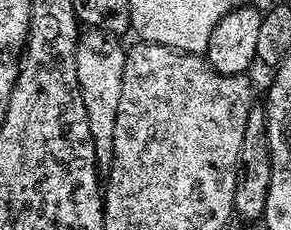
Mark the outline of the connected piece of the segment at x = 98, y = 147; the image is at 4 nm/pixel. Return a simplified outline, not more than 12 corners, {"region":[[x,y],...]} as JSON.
{"region":[[80,31],[77,82],[95,165],[113,166],[113,129],[125,74],[124,45]]}

